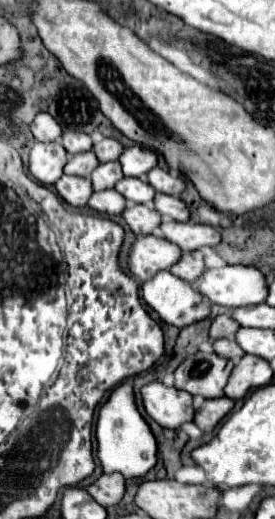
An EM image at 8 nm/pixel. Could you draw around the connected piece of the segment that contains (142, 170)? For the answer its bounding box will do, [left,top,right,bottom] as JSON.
[120,144,158,178]

